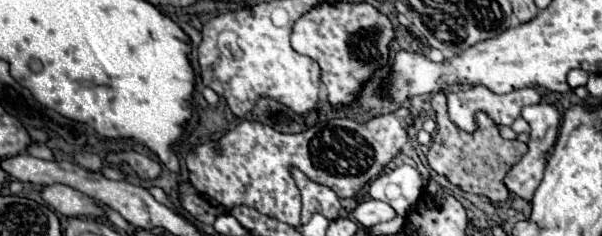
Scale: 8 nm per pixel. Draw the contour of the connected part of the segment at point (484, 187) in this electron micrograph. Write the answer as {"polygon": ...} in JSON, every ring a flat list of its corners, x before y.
{"polygon":[[443,91,433,95,431,107,435,111,435,121,437,121,433,141,425,155,431,169,435,169,439,175,445,175,461,191,485,195,495,205,505,203,511,197,511,193,507,185,503,185,503,177,511,171,511,167,517,161,521,161,523,153,527,153,527,145,519,141,505,141,499,135,497,125,485,113,475,115,475,123,477,123,475,133,467,133,459,129,447,115,447,95]]}

